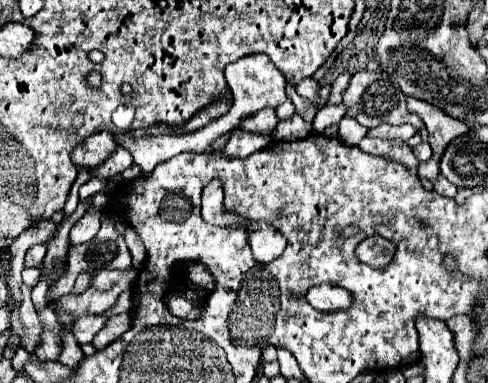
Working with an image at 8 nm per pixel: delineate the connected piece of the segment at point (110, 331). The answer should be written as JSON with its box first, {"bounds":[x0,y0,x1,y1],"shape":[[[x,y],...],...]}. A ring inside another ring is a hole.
{"bounds":[92,313,132,349],"shape":[[[120,313],[120,315],[110,317],[110,319],[106,321],[104,329],[94,337],[92,345],[94,345],[96,349],[104,349],[104,347],[108,347],[112,341],[116,341],[118,337],[122,337],[124,331],[130,329],[130,325],[132,325],[132,317],[130,317],[130,313]]]}

